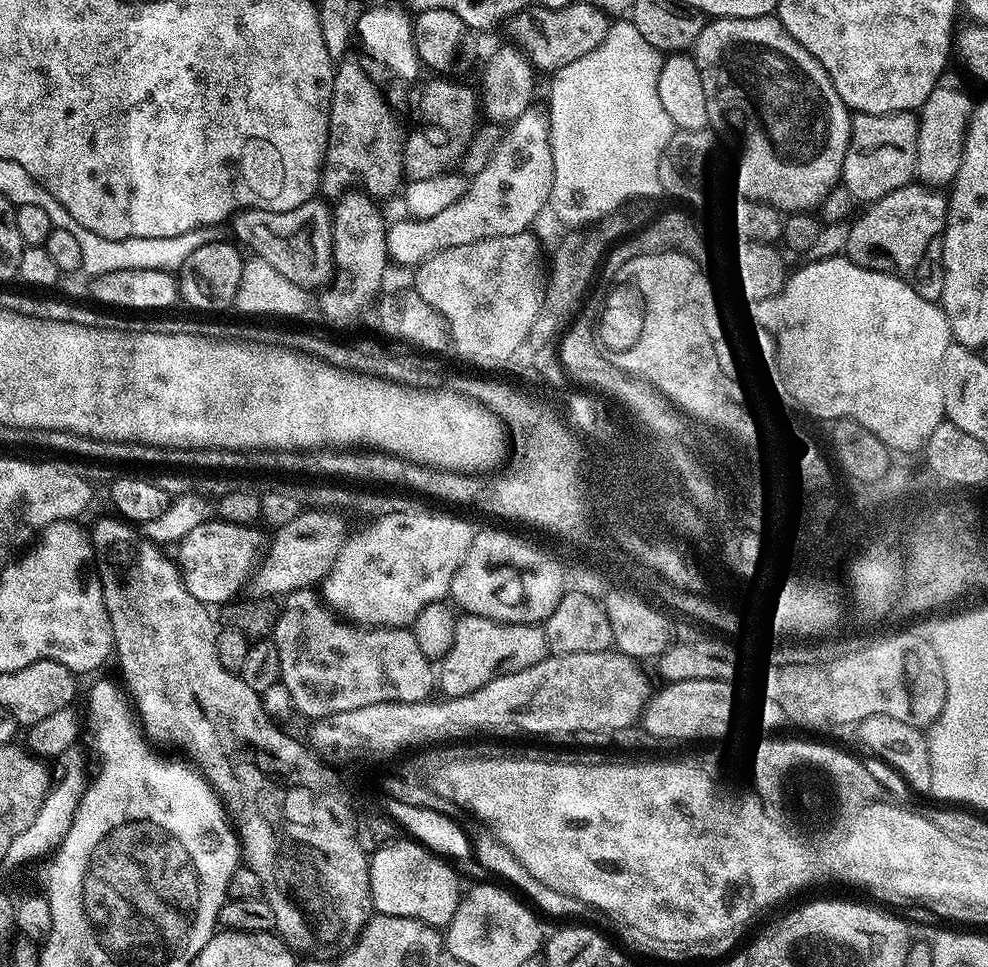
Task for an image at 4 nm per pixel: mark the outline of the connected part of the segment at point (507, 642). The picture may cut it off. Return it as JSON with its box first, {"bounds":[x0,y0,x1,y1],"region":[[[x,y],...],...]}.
{"bounds":[434,614,526,698],"region":[[[464,614],[461,615],[461,620],[457,619],[455,623],[453,623],[452,626],[452,641],[450,642],[450,646],[446,650],[446,652],[440,657],[438,661],[438,667],[440,669],[435,669],[434,672],[434,684],[436,687],[436,684],[438,687],[440,687],[440,693],[439,695],[441,697],[447,698],[450,696],[465,696],[466,694],[470,694],[474,690],[478,690],[483,686],[486,682],[490,682],[495,676],[501,675],[509,667],[508,664],[511,662],[511,660],[516,660],[519,658],[520,655],[524,652],[524,631],[526,631],[525,625],[523,624],[499,624],[496,620],[486,620],[482,618],[481,616],[473,616],[471,614]]]}

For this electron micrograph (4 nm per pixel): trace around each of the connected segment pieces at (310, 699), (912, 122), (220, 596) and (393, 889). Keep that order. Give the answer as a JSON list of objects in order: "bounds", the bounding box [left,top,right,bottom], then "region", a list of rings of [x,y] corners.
[{"bounds":[270,588,430,722],"region":[[[298,588],[283,597],[284,604],[274,616],[270,633],[271,651],[274,664],[280,667],[279,683],[287,693],[287,703],[308,722],[326,719],[328,715],[342,711],[361,709],[375,703],[418,703],[429,699],[430,688],[429,661],[417,649],[411,631],[407,627],[369,628],[353,626],[337,616],[324,603],[319,591]]]},{"bounds":[843,112,919,202],"region":[[[911,112],[889,116],[857,115],[853,121],[853,144],[845,164],[843,187],[849,188],[857,201],[875,202],[894,190],[913,183],[918,173],[919,119]]]},{"bounds":[174,518,262,606],"region":[[[219,518],[207,520],[202,526],[194,526],[175,549],[174,563],[180,569],[180,577],[198,598],[209,606],[223,606],[241,595],[240,587],[249,583],[262,552],[259,527],[247,524],[231,524]]]},{"bounds":[368,839,462,930],"region":[[[403,839],[396,840],[393,844],[385,842],[371,853],[368,861],[368,894],[371,907],[382,916],[408,918],[437,930],[447,929],[449,922],[454,918],[454,910],[459,906],[462,895],[460,880],[456,877],[455,870],[452,869],[455,867],[447,859],[437,856],[434,852],[429,852],[416,840]]]}]

